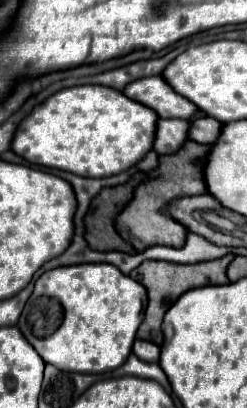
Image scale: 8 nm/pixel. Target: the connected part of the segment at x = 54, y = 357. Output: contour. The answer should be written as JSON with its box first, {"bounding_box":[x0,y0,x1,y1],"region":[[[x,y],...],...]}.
{"bounding_box":[17,263,145,373],"region":[[[109,263],[45,271],[25,303],[17,327],[45,363],[75,373],[105,373],[125,363],[145,315],[145,287]]]}

